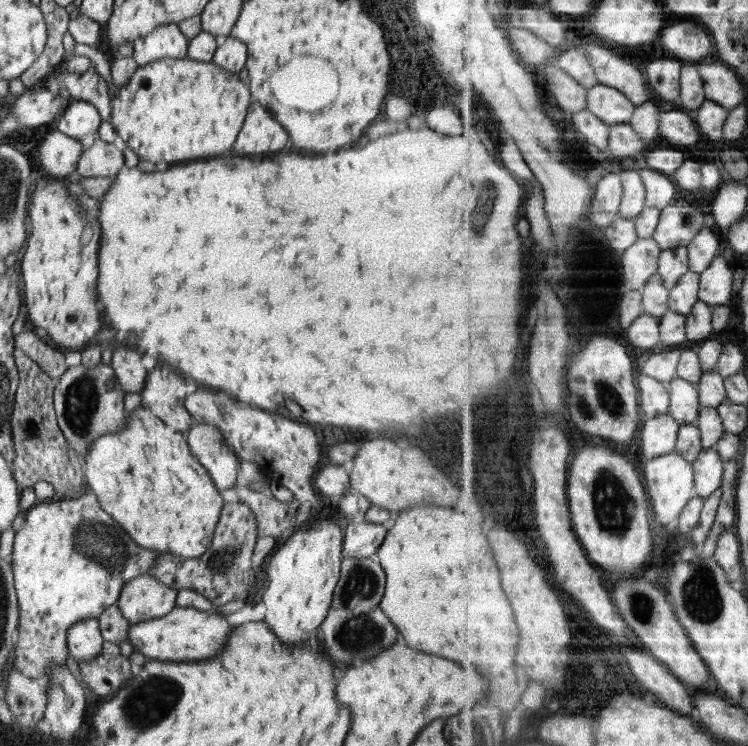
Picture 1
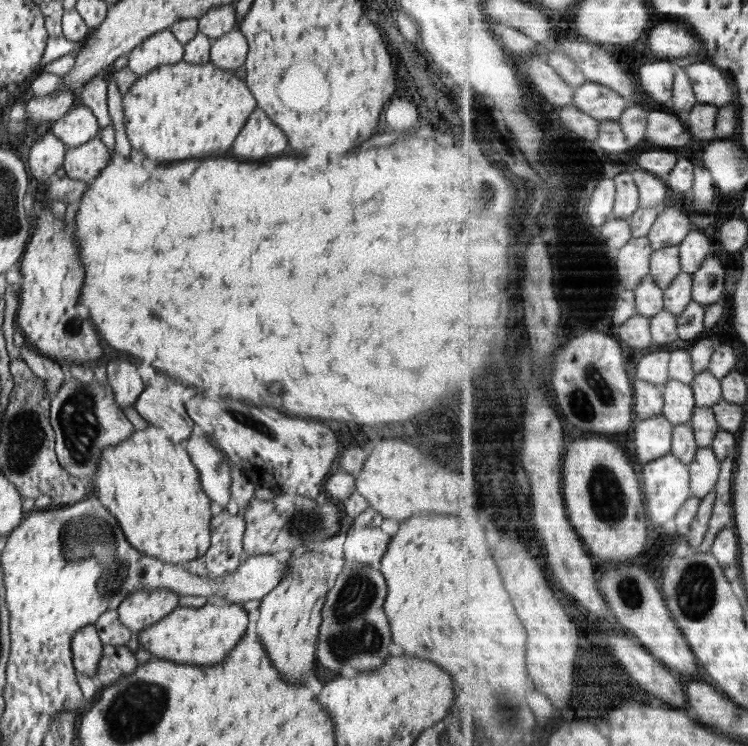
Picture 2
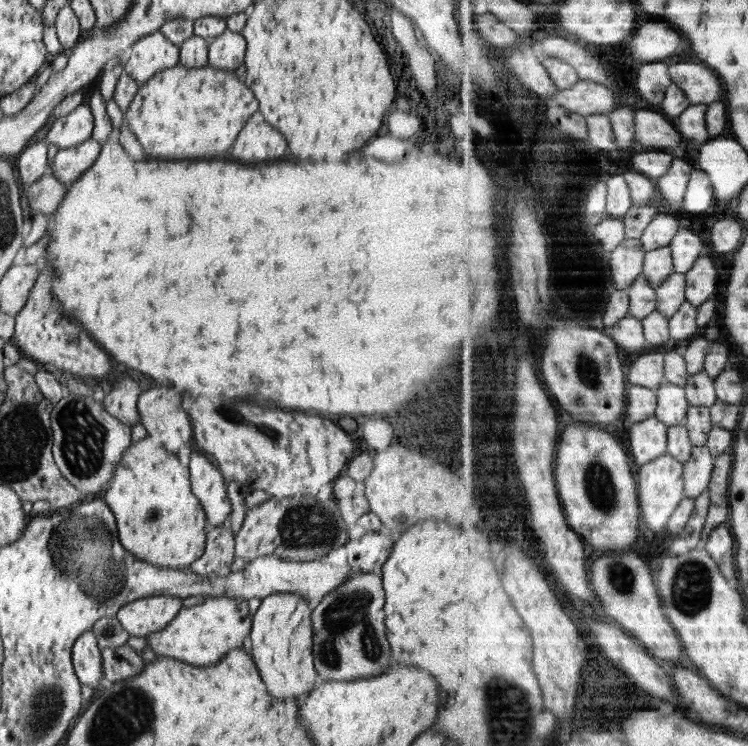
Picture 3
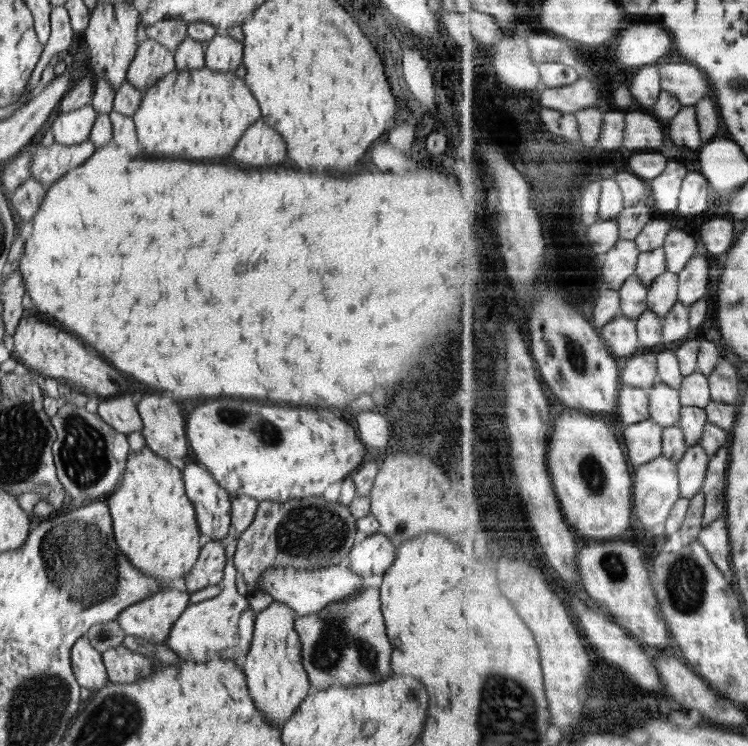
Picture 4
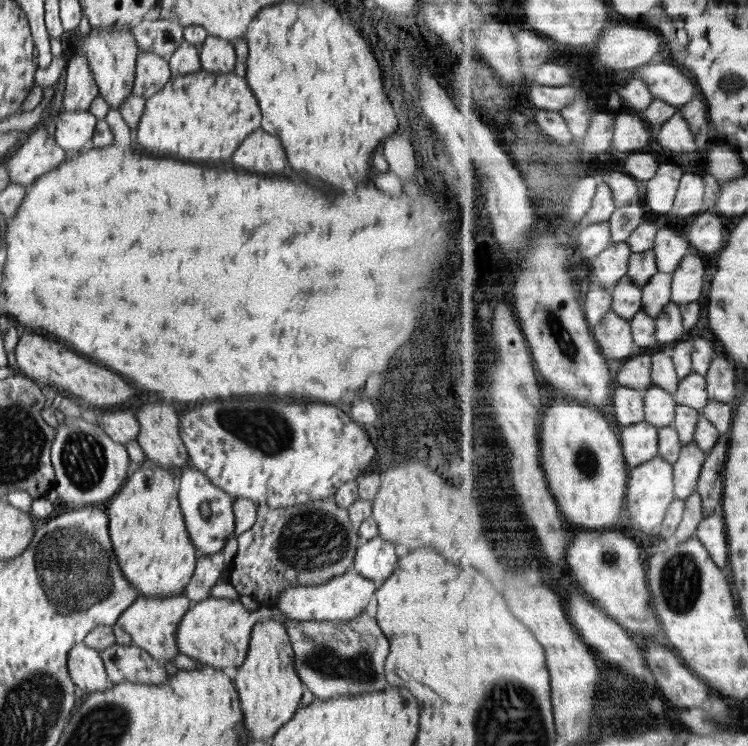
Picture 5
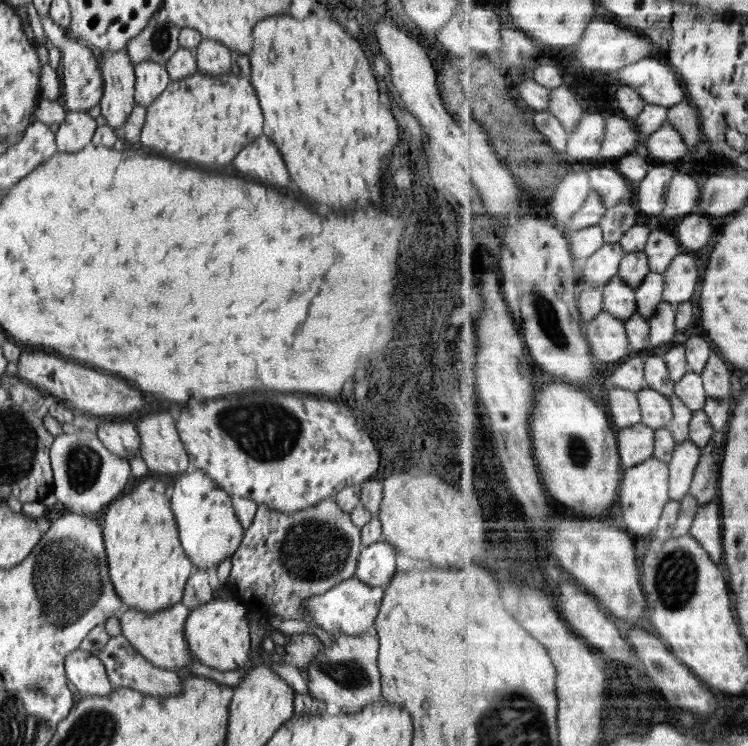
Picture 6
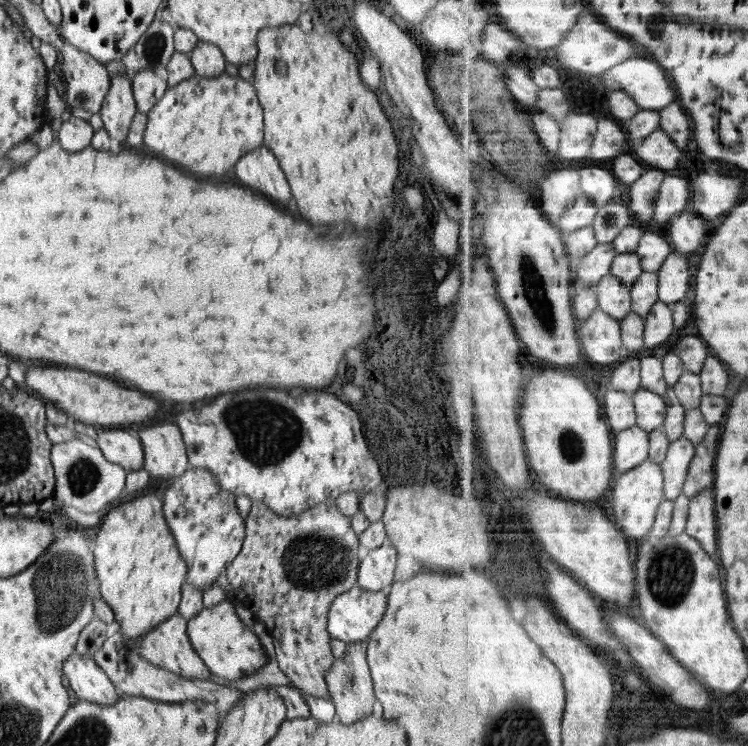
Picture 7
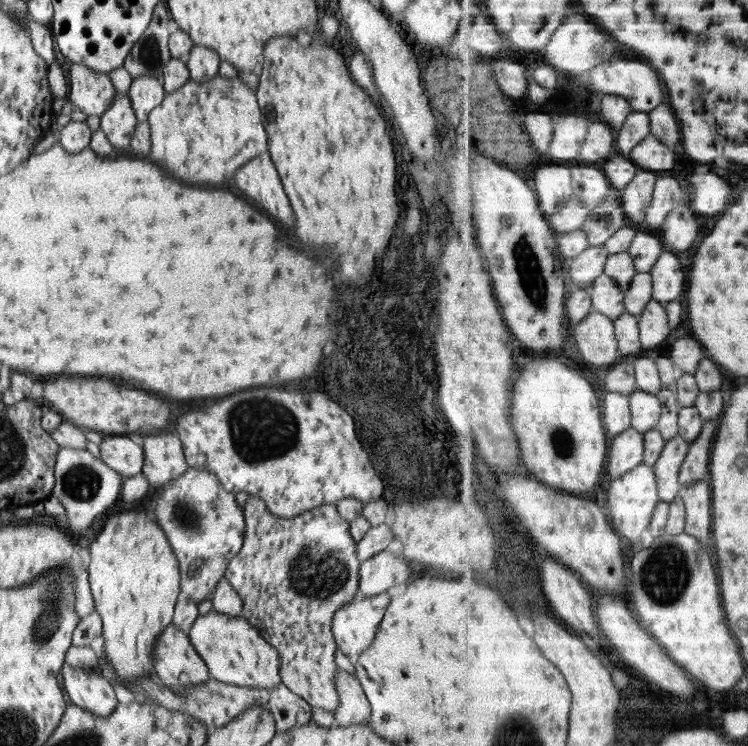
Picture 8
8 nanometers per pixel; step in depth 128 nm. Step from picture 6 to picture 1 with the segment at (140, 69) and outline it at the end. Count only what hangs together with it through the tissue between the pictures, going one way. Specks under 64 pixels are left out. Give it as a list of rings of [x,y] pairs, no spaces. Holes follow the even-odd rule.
[[[171,23],[136,38],[132,43],[132,58],[140,68],[164,58],[185,59],[189,40],[180,32],[178,24]]]

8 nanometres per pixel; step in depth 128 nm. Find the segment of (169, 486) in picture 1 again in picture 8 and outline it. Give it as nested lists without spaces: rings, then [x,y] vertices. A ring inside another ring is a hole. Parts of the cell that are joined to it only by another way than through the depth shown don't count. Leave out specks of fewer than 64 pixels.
[[[146,510],[124,511],[110,515],[91,544],[89,583],[96,612],[101,616],[105,659],[116,670],[124,686],[140,677],[154,675],[152,651],[159,634],[173,622],[173,614],[181,593],[179,562],[161,526]]]

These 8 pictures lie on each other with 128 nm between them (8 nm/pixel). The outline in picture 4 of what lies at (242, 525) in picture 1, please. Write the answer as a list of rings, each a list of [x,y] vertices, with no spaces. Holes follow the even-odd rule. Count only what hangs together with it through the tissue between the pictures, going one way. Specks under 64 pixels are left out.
[[[203,540],[201,551],[192,570],[184,576],[189,594],[206,586],[221,585],[226,566],[226,551],[222,541]]]

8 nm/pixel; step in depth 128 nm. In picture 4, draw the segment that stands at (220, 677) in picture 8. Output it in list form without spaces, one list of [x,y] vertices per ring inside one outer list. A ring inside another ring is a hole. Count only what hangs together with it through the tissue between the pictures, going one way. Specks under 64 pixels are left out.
[[[234,529],[229,530],[227,537],[224,538],[226,566],[224,566],[220,594],[186,607],[172,625],[164,642],[182,660],[204,663],[214,659],[228,659],[240,664],[247,658],[253,637],[255,617],[246,596],[240,595],[236,591],[237,570],[233,558],[237,541],[234,538]]]

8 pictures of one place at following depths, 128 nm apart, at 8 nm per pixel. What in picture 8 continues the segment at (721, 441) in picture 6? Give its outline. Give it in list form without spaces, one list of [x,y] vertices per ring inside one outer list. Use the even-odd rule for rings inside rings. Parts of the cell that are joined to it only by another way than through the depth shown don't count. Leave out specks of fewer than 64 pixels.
[[[720,419],[707,421],[702,436],[693,441],[691,453],[684,463],[681,473],[682,483],[696,484],[711,479],[713,456],[720,431]]]

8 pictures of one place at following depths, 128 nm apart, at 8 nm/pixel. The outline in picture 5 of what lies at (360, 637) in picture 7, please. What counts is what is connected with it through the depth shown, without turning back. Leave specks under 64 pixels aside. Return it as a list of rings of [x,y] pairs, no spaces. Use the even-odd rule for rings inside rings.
[[[348,567],[344,574],[329,578],[325,583],[312,586],[288,587],[279,594],[275,606],[282,610],[286,619],[294,619],[299,621],[351,621],[353,618],[364,614],[365,608],[370,602],[370,598],[375,594],[375,582],[360,576],[356,569]]]

